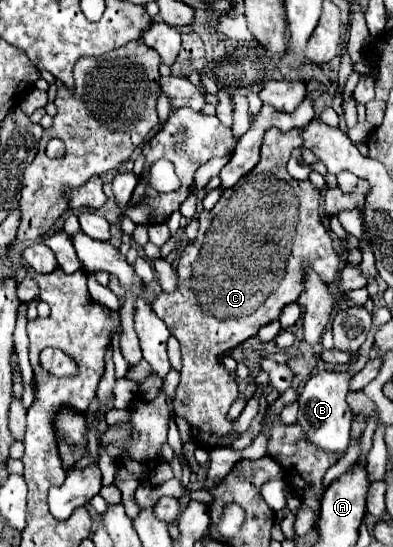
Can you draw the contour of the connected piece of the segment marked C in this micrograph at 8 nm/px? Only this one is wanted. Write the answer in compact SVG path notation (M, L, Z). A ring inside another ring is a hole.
M268 130L262 144L262 158L256 168L240 178L236 186L228 188L210 212L202 212L198 216L198 236L188 242L178 262L178 290L170 294L162 292L150 304L152 312L158 314L158 318L168 326L170 334L180 342L182 368L176 388L174 412L176 416L184 416L190 422L192 436L202 448L216 446L216 442L232 430L232 422L226 420L226 414L232 402L238 398L238 384L220 364L220 356L242 344L250 336L256 336L262 326L280 316L280 310L286 304L294 302L300 296L304 262L314 266L314 270L326 280L326 284L330 284L338 276L340 258L318 214L320 192L310 180L294 180L286 170L286 162L292 150L302 147L300 130ZM198 296L204 296L204 306L200 304Z

